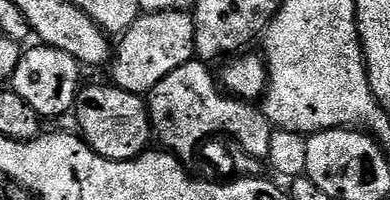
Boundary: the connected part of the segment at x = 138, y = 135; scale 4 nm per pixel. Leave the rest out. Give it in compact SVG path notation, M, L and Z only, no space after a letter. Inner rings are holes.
M84 85L75 97L73 118L79 121L78 133L88 146L109 160L124 162L139 157L153 142L151 115L147 112L147 103L138 94L125 92L119 86Z

